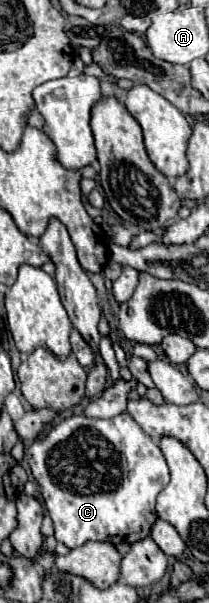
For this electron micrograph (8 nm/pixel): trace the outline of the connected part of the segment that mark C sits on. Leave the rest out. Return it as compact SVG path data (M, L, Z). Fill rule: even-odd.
M128 412L108 420L88 418L84 414L64 418L60 424L52 426L48 434L36 438L30 444L28 464L40 492L44 492L44 504L56 530L54 536L68 548L78 548L88 540L132 544L146 538L158 518L154 510L156 496L170 480L168 466L158 444L148 438L148 434L134 422Z

